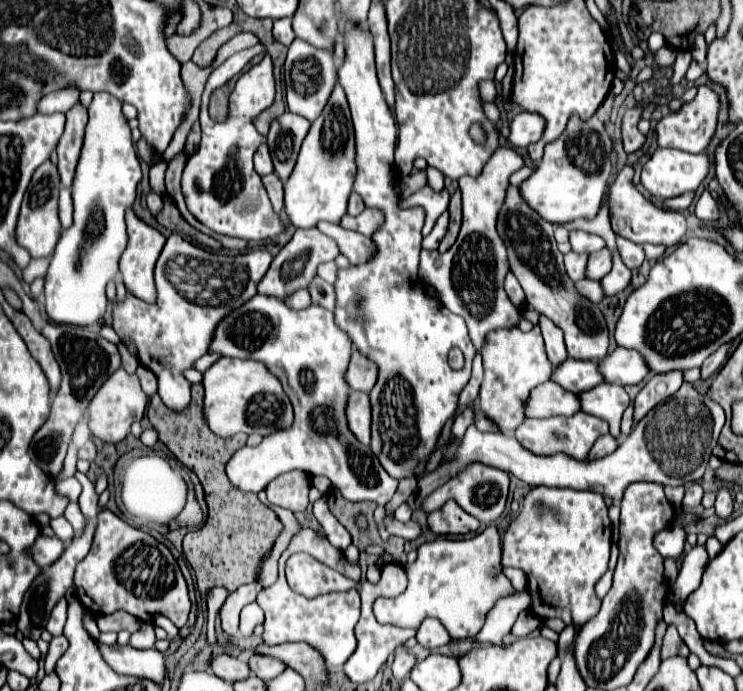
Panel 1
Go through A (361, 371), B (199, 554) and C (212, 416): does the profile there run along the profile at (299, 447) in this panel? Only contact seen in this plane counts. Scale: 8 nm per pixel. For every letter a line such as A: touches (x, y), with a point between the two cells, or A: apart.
A: touches (345, 378)
B: touches (230, 479)
C: touches (247, 359)

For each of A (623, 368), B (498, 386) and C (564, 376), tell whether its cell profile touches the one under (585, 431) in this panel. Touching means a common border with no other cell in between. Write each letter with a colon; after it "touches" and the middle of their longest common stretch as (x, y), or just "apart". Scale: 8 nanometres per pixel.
A: apart
B: touches (518, 427)
C: apart

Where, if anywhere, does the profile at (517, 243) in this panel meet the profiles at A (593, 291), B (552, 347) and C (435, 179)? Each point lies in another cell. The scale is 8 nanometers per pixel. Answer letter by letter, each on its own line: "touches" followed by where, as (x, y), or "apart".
A: touches (583, 296)
B: touches (559, 329)
C: apart

